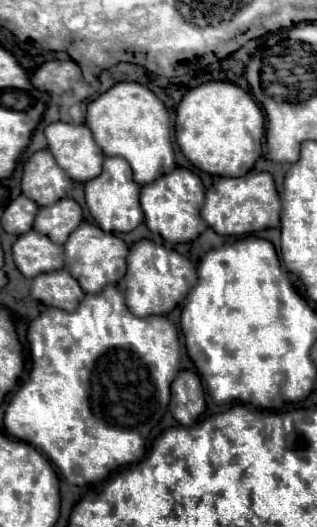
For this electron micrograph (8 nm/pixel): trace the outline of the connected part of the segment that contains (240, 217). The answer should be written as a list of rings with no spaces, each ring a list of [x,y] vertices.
[[[247,172],[239,178],[219,178],[209,188],[209,200],[205,192],[205,204],[201,208],[203,220],[221,236],[241,236],[265,228],[277,228],[281,214],[281,200],[275,190],[273,176],[269,172]]]

